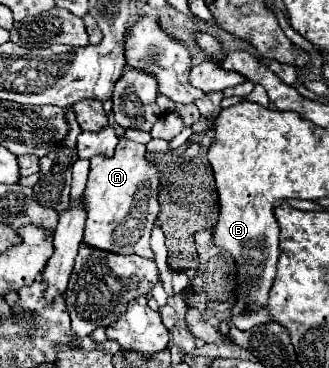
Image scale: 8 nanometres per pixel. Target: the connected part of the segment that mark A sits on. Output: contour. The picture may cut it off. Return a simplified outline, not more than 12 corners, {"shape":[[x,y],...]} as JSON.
{"shape":[[122,138],[92,156],[82,242],[154,258],[160,170]]}

